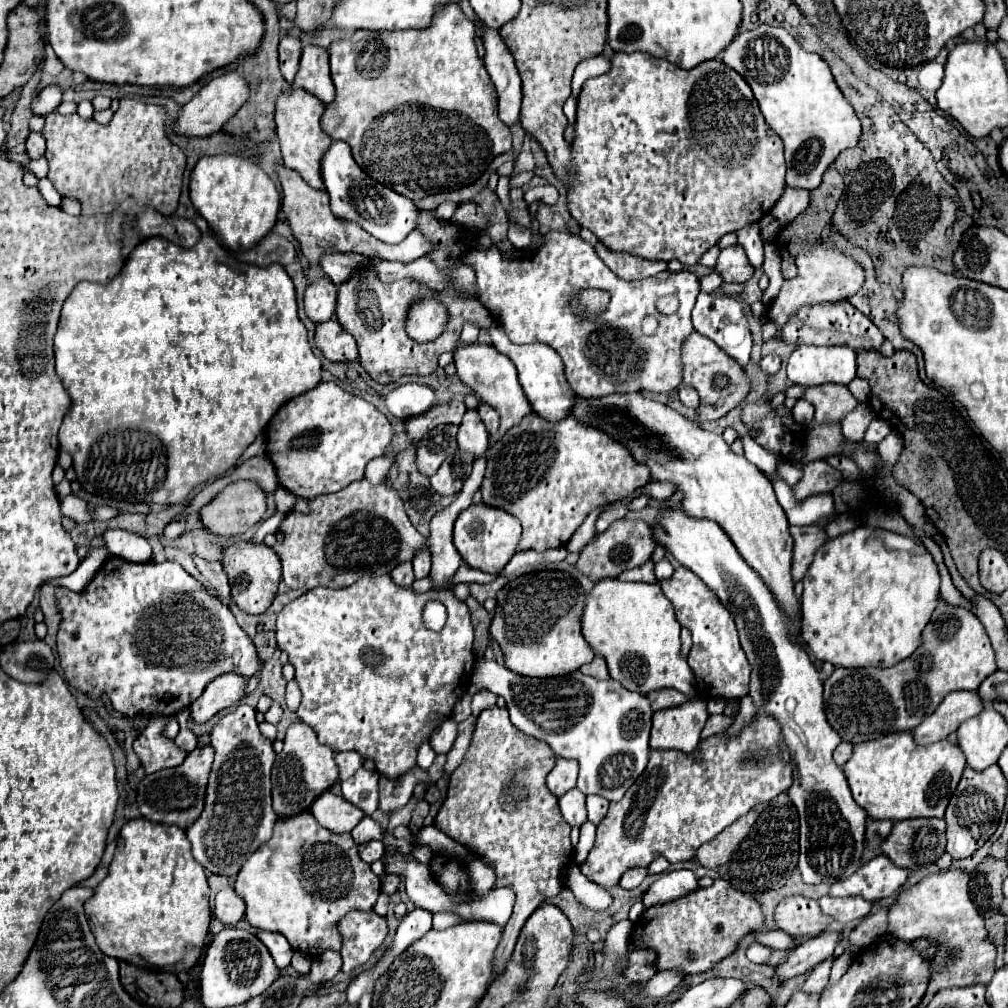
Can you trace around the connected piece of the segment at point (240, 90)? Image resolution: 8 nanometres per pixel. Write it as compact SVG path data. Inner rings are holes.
M231 69L229 73L223 73L217 79L211 79L185 107L183 113L175 125L177 133L185 133L185 135L211 135L215 131L219 131L237 111L239 107L247 101L249 97L249 83L245 83L245 79L241 77L241 73L237 69Z

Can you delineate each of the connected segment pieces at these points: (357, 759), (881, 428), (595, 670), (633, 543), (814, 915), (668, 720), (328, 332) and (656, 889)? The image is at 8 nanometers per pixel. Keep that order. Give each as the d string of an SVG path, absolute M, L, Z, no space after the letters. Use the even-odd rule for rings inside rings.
M341 751L341 753L335 753L335 761L339 765L339 779L345 781L349 779L361 765L363 765L363 757L359 753L353 753L353 751Z
M877 417L877 419L873 419L871 425L867 427L867 431L865 431L865 441L877 445L889 431L891 431L891 425L889 425L885 419L879 419L879 417Z
M595 655L595 659L591 663L587 663L587 665L583 665L579 671L585 673L585 675L591 675L591 677L597 677L597 679L609 679L607 663L605 663L605 659L601 655Z
M619 519L609 525L607 531L595 533L593 539L581 549L575 567L587 575L591 581L599 581L603 577L617 577L627 569L639 567L649 561L655 547L655 539L651 537L651 525L635 519Z
M787 897L779 903L775 911L777 929L793 937L815 937L831 925L831 917L823 915L815 899L805 897Z
M693 697L679 707L669 707L653 713L651 747L693 751L701 743L701 729L709 717L707 703Z
M335 319L317 325L315 345L323 351L323 355L329 361L355 361L357 359L355 339L349 333L345 333L343 327Z
M691 869L661 873L659 879L643 895L643 903L645 903L645 907L667 903L667 901L679 899L679 897L683 897L695 889L697 889L697 877Z

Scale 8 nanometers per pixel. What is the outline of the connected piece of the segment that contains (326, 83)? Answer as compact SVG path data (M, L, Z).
M305 45L299 61L299 71L295 75L295 85L307 89L325 105L333 101L335 87L329 75L329 53L319 45Z

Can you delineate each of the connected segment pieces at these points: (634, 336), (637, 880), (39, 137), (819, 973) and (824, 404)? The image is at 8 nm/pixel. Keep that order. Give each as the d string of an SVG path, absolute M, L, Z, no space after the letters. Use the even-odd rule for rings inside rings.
M559 231L547 233L547 243L545 243L531 259L509 259L509 257L505 257L505 255L493 245L493 247L489 247L489 249L471 249L469 253L465 253L465 259L463 259L463 261L469 263L469 265L475 269L475 273L477 273L477 283L475 283L475 295L477 295L477 299L481 301L481 305L485 305L485 307L489 309L489 313L493 315L493 319L497 319L497 321L505 327L507 337L509 337L513 343L545 343L545 345L553 347L553 349L561 355L561 359L563 359L565 377L567 377L569 387L571 387L579 397L601 397L601 395L611 395L611 393L635 393L635 391L667 393L667 391L679 387L679 383L681 383L681 343L683 343L683 339L693 331L693 325L691 325L691 309L693 309L695 299L697 299L697 295L699 295L699 277L697 277L695 273L691 273L691 271L687 271L687 269L683 269L683 271L679 271L679 273L661 271L661 273L657 273L657 275L653 275L653 277L647 277L647 279L625 281L625 279L613 275L611 269L599 259L599 255L595 253L595 249L593 249L589 243L585 243L579 235L559 233ZM585 287L605 289L605 291L609 291L609 295L611 295L611 303L609 303L607 311L605 311L601 317L597 317L593 323L581 323L581 321L571 313L571 309L569 309L569 295L573 295L573 293L579 291L579 289L585 289ZM665 295L675 295L675 297L679 299L679 309L677 309L673 315L663 315L663 313L659 313L657 307L655 307L657 301L659 301L661 297L665 297ZM645 315L655 315L655 317L657 317L659 329L657 329L655 335L649 335L649 337L647 337L647 335L641 333L641 321L643 321Z
M633 867L633 869L627 869L619 881L619 885L623 889L635 889L641 885L641 881L647 877L647 867Z
M31 133L27 137L27 153L31 159L39 159L45 153L45 137L43 133Z
M829 957L829 959L825 959L823 963L819 963L819 965L811 971L809 979L803 983L803 991L805 991L805 993L821 993L821 991L825 989L827 981L829 981L829 971L831 971L833 961L835 961L835 957Z
M815 385L805 389L803 399L815 407L815 425L823 423L839 423L851 409L857 407L855 397L843 385Z

